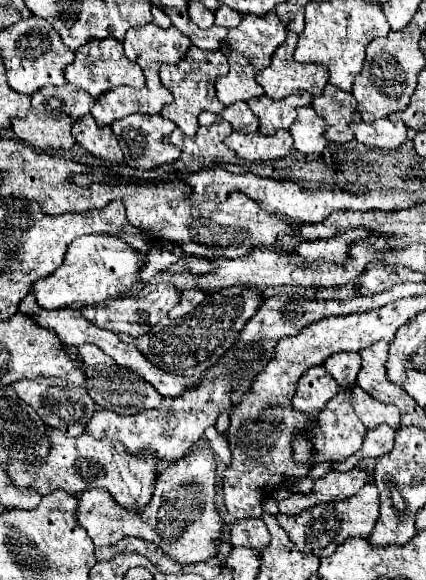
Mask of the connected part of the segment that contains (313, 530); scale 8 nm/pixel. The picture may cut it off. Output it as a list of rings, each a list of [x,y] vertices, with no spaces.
[[[368,483],[356,495],[352,495],[344,501],[320,503],[320,505],[314,505],[312,509],[300,513],[300,515],[282,515],[282,513],[278,513],[276,519],[278,519],[280,527],[288,533],[290,541],[296,545],[298,551],[312,553],[316,557],[328,557],[348,537],[368,537],[372,533],[372,529],[378,521],[378,505],[380,505],[378,489],[376,489],[376,485]]]

